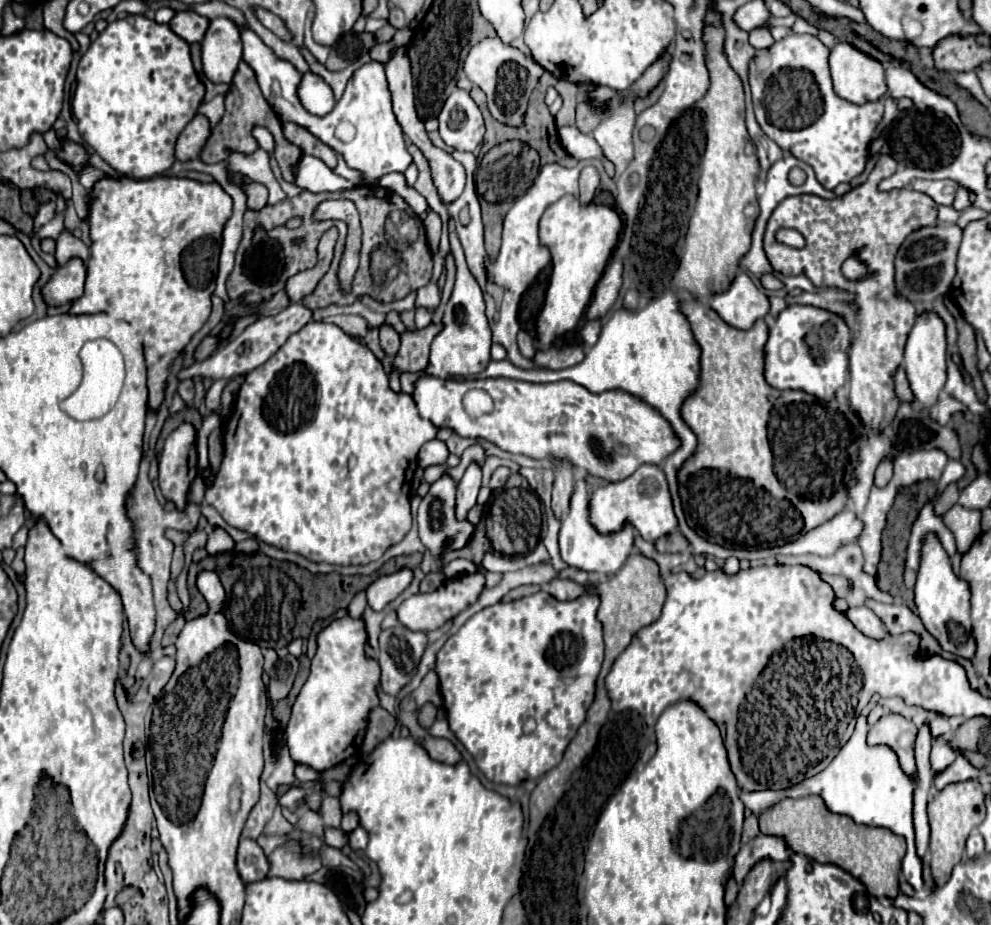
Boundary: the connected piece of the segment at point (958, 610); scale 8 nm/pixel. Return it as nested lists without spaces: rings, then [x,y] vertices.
[[[927,536],[921,552],[921,568],[915,584],[915,604],[925,630],[941,644],[943,650],[961,658],[975,656],[975,640],[971,636],[969,620],[969,584],[953,574],[951,560],[935,536]]]

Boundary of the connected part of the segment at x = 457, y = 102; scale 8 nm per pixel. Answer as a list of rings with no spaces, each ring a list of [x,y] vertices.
[[[455,90],[447,98],[439,114],[439,134],[453,150],[473,152],[481,144],[485,136],[483,116],[467,90]]]

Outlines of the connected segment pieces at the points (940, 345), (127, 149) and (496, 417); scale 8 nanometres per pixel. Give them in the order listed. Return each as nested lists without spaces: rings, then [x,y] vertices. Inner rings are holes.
[[[925,310],[917,314],[915,326],[909,332],[907,344],[905,344],[905,370],[907,378],[911,382],[911,390],[923,406],[933,406],[939,398],[939,392],[945,386],[945,350],[947,350],[947,340],[945,340],[945,322],[937,312]]]
[[[133,14],[111,22],[83,54],[77,66],[77,88],[71,108],[79,134],[87,146],[91,146],[119,174],[149,180],[173,166],[175,140],[197,114],[203,96],[205,86],[193,68],[189,44],[181,40],[169,24],[157,24],[143,14]]]
[[[423,376],[415,384],[413,398],[421,416],[439,428],[451,428],[465,438],[485,438],[513,454],[569,460],[573,466],[587,470],[591,476],[611,482],[629,478],[641,464],[663,464],[665,458],[681,446],[671,424],[659,414],[659,410],[641,398],[623,390],[593,394],[571,380],[533,384],[509,378],[441,380]],[[471,388],[489,390],[495,402],[495,410],[491,414],[471,418],[465,412],[461,398]],[[591,438],[601,444],[605,456],[599,458],[591,452]]]

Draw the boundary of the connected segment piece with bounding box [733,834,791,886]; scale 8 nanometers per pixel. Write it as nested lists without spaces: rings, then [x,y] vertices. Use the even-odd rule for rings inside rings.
[[[759,834],[757,838],[749,840],[741,852],[735,858],[735,866],[733,866],[733,878],[737,882],[737,886],[741,886],[743,878],[747,876],[747,872],[753,868],[753,864],[757,864],[763,858],[771,858],[771,860],[787,860],[791,856],[791,848],[785,844],[783,838],[779,836],[767,836],[767,834]]]

